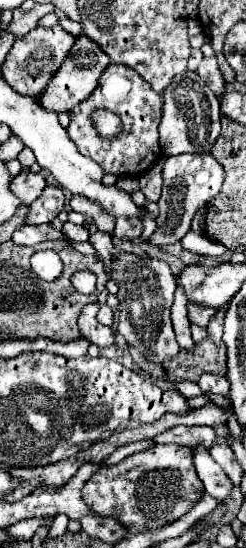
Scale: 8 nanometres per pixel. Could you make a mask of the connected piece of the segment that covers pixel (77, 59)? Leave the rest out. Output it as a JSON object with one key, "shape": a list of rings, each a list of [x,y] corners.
{"shape":[[[78,35],[66,61],[62,63],[62,67],[46,87],[46,93],[38,97],[40,105],[44,105],[44,109],[50,109],[54,113],[70,111],[74,105],[90,97],[94,85],[98,85],[98,77],[106,71],[106,65],[110,65],[110,57],[106,57],[106,53],[102,53],[102,49],[98,49],[98,45],[94,45],[94,41],[90,41],[86,35]]]}

